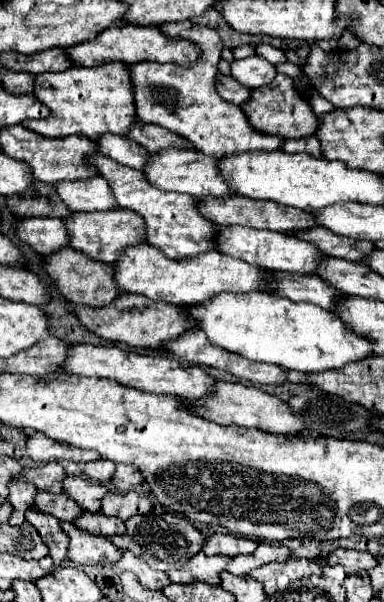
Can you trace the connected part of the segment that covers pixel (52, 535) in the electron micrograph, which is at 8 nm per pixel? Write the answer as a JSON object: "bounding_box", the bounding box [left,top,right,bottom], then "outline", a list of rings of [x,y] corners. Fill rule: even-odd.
{"bounding_box":[25,509,69,567],"outline":[[[29,509],[25,517],[39,531],[39,535],[43,537],[43,543],[49,547],[49,555],[51,555],[55,567],[63,565],[63,561],[67,561],[69,537],[65,537],[65,531],[61,529],[59,519],[49,517],[49,515],[45,515],[37,509]]]}

